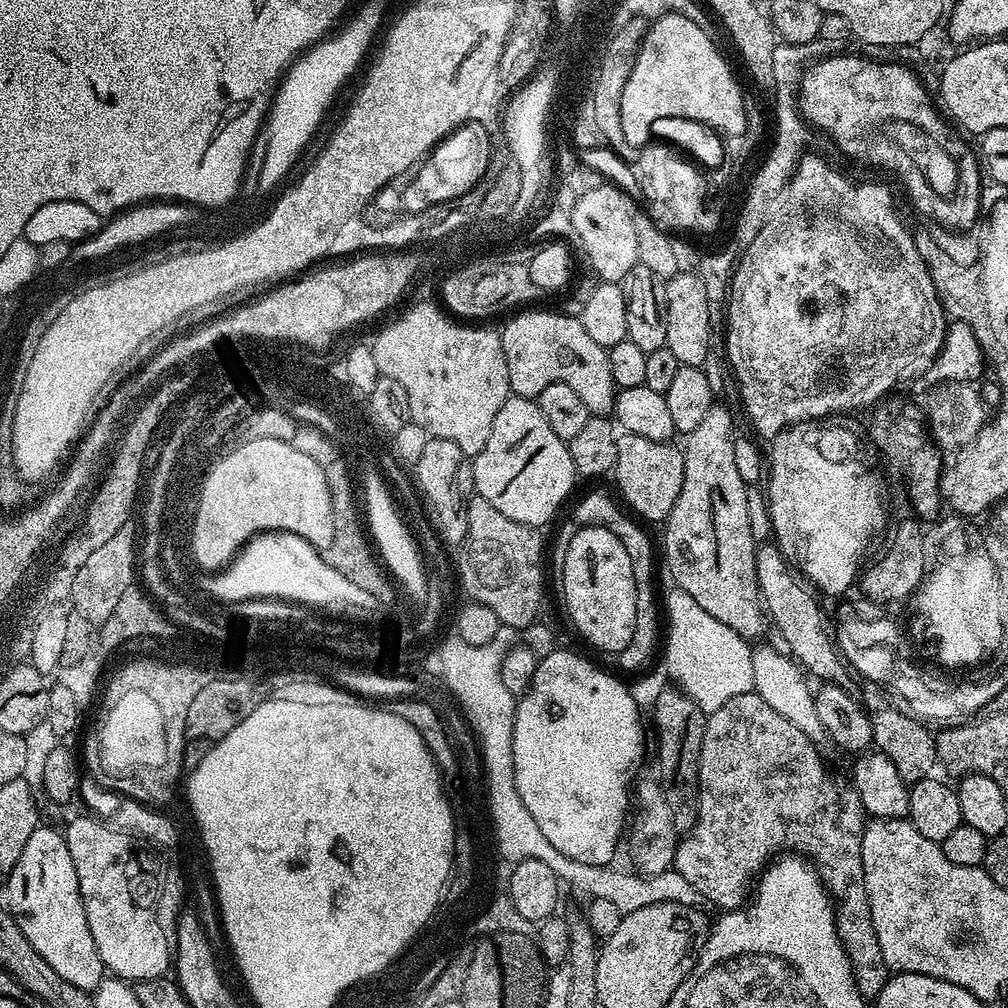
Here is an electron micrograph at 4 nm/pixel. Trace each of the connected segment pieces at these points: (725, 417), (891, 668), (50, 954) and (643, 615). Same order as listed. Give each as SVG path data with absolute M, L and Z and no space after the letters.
M713 402L710 410L706 410L706 414L702 417L702 422L693 432L687 433L685 444L682 444L684 454L684 473L682 474L682 490L678 494L678 502L674 502L674 510L670 510L667 520L663 521L664 528L664 560L668 563L668 572L672 575L672 580L677 589L686 594L690 594L690 598L694 598L694 602L698 602L698 606L702 606L702 610L706 610L706 614L710 614L710 618L718 618L718 622L722 622L722 626L730 626L730 630L734 630L744 640L756 642L765 635L766 632L766 609L760 599L760 587L758 586L758 578L756 577L756 549L758 541L751 534L750 519L747 514L747 488L748 485L742 482L742 478L738 475L738 470L734 466L734 442L736 436L732 432L732 412L727 403Z
M865 598L859 600L839 601L836 608L836 628L834 624L834 639L842 653L843 659L853 669L856 668L872 684L884 684L891 686L894 682L894 674L900 671L902 661L907 652L904 643L901 643L901 635L898 634L899 624L889 616L888 609L880 609L878 604Z
M38 826L34 834L30 834L22 849L22 858L18 858L12 871L7 873L6 880L6 907L30 946L54 968L55 973L85 992L95 993L100 981L105 979L106 969L102 958L98 958L94 937L90 935L82 894L78 890L78 874L74 874L74 861L70 859L63 831L52 826Z
M604 492L586 493L576 508L577 521L575 523L580 526L597 524L610 530L626 546L626 554L630 554L630 562L634 566L634 582L636 583L636 621L634 622L634 634L628 645L619 652L618 660L620 660L621 670L619 669L619 671L621 673L636 672L639 668L646 667L651 662L652 655L655 652L657 655L658 649L661 647L662 612L661 609L660 612L656 609L656 592L652 589L652 544L648 541L647 534L639 528L641 525L615 499L613 500Z

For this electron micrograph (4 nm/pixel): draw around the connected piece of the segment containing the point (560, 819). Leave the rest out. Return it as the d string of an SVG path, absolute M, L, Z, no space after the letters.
M553 650L548 656L539 657L534 678L528 689L524 691L524 695L519 697L514 718L514 778L518 786L518 794L522 802L526 802L526 810L530 810L530 818L538 822L538 830L546 834L554 850L562 850L566 858L574 858L574 862L586 862L590 866L613 863L612 855L616 852L616 843L619 840L621 843L622 833L626 828L626 817L630 812L630 785L637 779L636 771L644 760L644 728L640 725L640 708L636 705L635 698L628 693L627 686L619 680L621 677L616 676L603 672L598 665L591 664L586 657L579 656L576 652Z

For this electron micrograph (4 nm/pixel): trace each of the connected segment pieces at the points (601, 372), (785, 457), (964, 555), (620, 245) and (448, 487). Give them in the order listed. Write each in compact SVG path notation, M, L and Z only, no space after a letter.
M528 310L517 311L517 316L499 329L511 395L535 398L546 386L562 382L586 402L591 415L608 416L615 409L618 391L610 374L608 349L598 346L598 342L586 334L586 326L582 326L575 315L524 311Z
M823 419L791 424L771 437L772 460L770 456L770 471L766 476L775 543L809 585L817 584L826 595L835 598L843 597L847 593L844 591L857 583L862 568L860 559L868 543L884 532L880 526L880 508L872 500L868 465L861 457L859 460L852 456L854 437L848 436L844 444L836 444L843 436L842 429L831 428Z
M948 514L935 521L932 529L923 533L928 540L928 570L924 572L924 588L920 588L920 596L916 596L916 604L912 604L912 627L917 641L925 652L935 659L948 664L967 663L974 660L985 650L997 651L1003 639L1002 628L1006 621L1004 615L1004 593L1006 588L999 584L994 563L990 562L990 554L984 545L984 534L976 528L971 519Z
M606 182L596 190L579 194L572 208L572 232L575 238L583 237L579 251L604 282L619 282L640 263L638 258L638 230L634 230L632 200L612 182Z
M429 438L414 466L414 485L441 545L460 545L468 533L468 501L474 495L472 460L462 446L446 438Z

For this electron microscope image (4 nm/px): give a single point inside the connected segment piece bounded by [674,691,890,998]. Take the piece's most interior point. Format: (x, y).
(764, 788)

